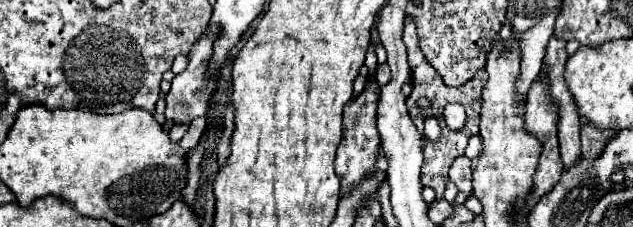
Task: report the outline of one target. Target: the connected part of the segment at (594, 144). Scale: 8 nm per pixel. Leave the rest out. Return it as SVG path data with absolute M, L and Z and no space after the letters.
M580 117L580 137L582 137L582 155L584 159L600 157L608 141L616 135L616 129L600 129L588 123L588 119Z

